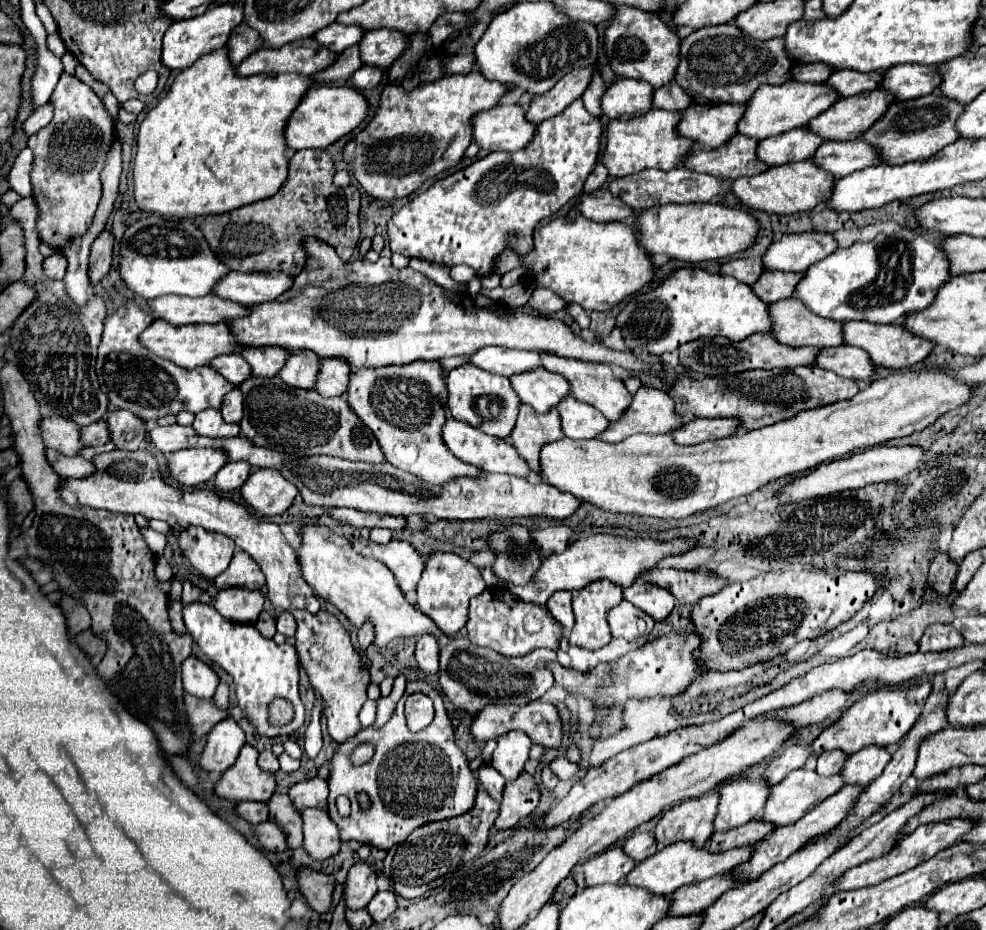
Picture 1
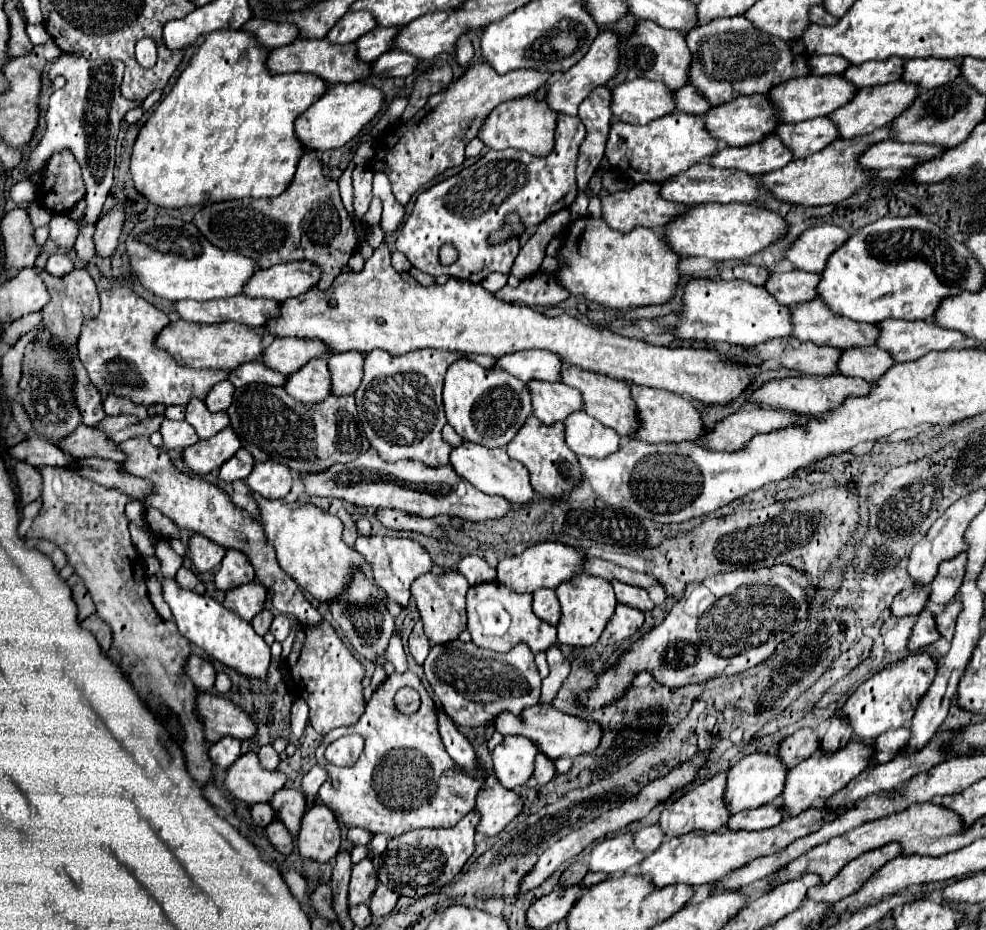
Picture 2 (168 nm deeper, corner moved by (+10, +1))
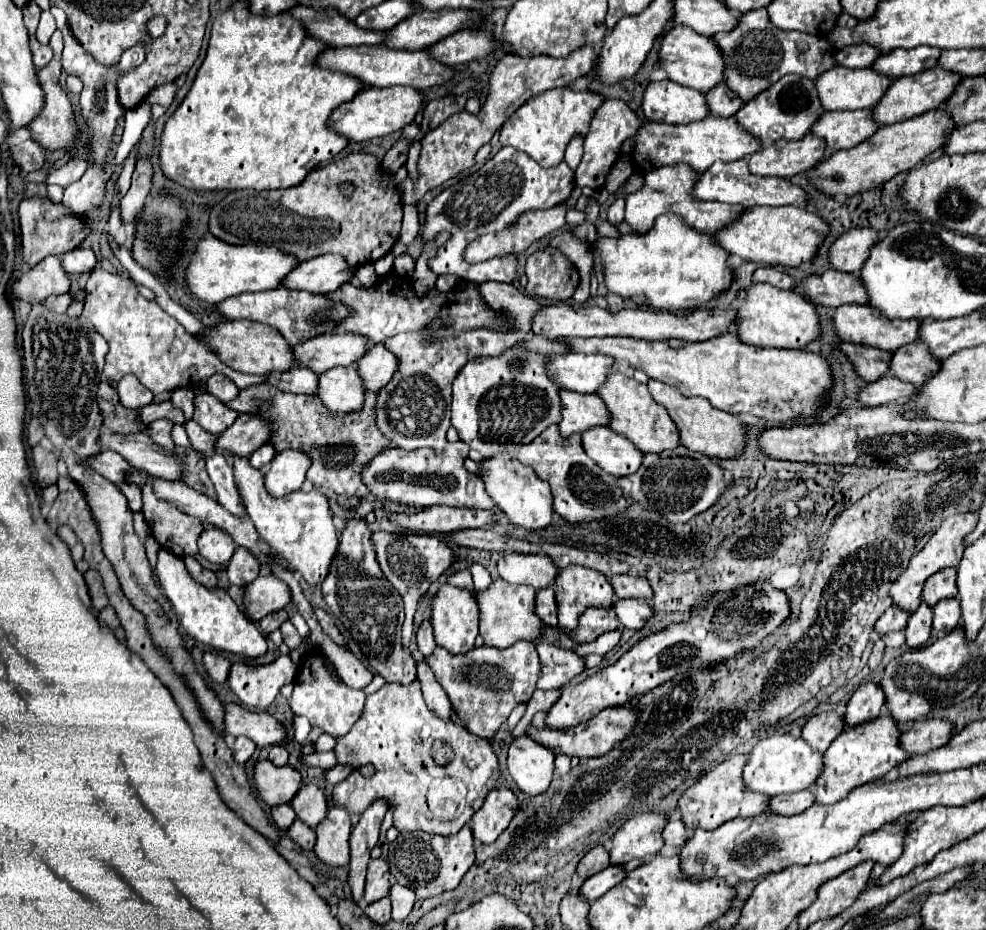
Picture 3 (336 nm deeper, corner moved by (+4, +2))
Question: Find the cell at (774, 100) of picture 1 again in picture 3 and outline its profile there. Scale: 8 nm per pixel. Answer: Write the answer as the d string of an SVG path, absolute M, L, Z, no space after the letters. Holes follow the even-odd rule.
M834 66L814 80L820 104L826 112L872 108L890 82L892 80L870 68L848 70L842 66Z

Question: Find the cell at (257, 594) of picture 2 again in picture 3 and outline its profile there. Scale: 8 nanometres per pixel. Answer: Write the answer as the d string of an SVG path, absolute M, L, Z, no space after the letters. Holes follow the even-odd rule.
M274 574L258 576L244 590L246 614L250 616L252 622L258 622L262 616L270 612L282 610L286 604L290 604L290 590Z

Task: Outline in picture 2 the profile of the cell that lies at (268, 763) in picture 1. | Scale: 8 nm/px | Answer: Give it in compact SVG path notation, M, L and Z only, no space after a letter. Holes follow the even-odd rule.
M264 745L260 751L258 751L258 757L260 757L260 763L264 765L264 769L276 769L278 767L278 763L280 763L280 757L278 757L278 753L274 751L274 747L272 745Z

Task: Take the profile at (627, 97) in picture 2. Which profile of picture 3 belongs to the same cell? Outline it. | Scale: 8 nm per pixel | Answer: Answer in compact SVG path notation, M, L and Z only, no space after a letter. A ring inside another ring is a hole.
M672 80L650 82L642 96L642 112L650 122L688 124L708 116L704 96Z

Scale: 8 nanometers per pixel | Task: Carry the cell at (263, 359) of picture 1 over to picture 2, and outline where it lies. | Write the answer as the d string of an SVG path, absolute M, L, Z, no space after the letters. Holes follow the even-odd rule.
M282 337L282 339L276 339L270 347L266 347L266 353L262 355L262 359L272 369L292 375L300 367L304 367L308 361L322 359L328 355L330 355L330 349L320 339Z

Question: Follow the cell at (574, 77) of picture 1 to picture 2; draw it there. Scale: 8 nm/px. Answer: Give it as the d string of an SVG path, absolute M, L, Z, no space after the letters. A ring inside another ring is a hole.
M604 31L596 37L596 41L592 43L590 51L582 57L582 61L578 61L578 65L570 67L556 83L552 83L548 87L548 105L554 107L556 111L562 111L570 117L578 115L578 105L584 101L586 95L592 93L592 89L606 85L618 71L618 63L620 63L620 53L618 53L618 45L620 45L620 37L614 31Z

